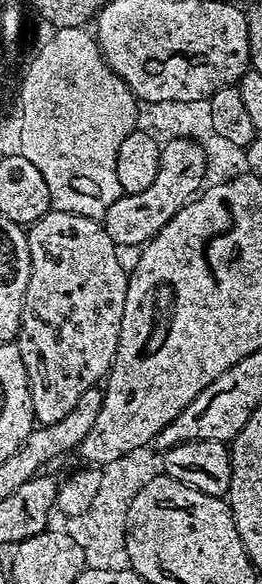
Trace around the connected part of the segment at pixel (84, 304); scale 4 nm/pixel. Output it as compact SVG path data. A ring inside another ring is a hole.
M50 209L45 216L30 223L27 234L27 262L31 267L27 270L27 287L21 290L21 305L19 306L19 333L17 345L21 352L21 364L25 364L27 387L31 393L31 412L34 421L39 426L56 424L69 415L73 406L81 401L81 395L90 382L104 377L109 369L109 347L113 342L113 310L111 314L111 270L107 267L107 249L109 243L103 236L103 227L95 218L86 218L83 214L70 214L64 210Z

